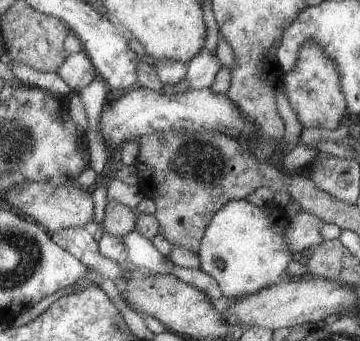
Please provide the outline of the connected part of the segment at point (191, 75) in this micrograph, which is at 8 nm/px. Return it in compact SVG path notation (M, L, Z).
M202 49L186 66L185 80L189 90L210 88L215 82L215 74L223 67L217 55L207 49Z

